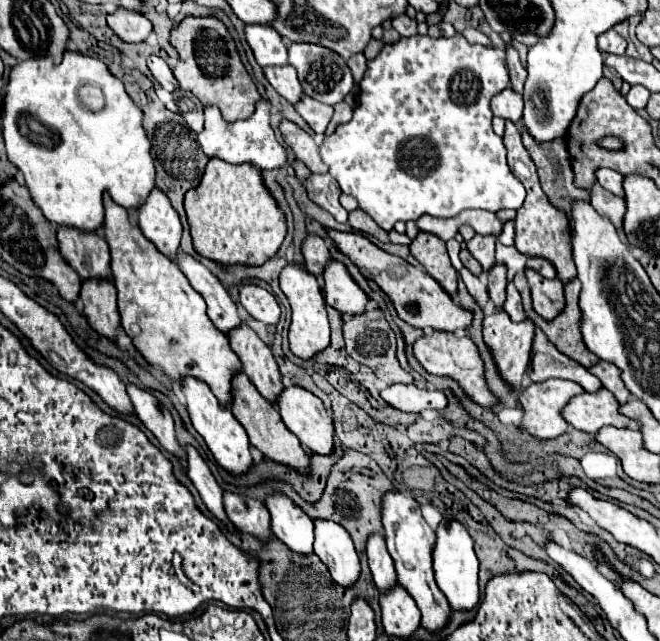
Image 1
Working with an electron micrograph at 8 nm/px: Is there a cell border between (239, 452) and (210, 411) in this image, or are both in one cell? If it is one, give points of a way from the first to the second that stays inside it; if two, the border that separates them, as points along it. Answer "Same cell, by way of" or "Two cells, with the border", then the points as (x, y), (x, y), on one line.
Same cell, by way of (220, 433)

